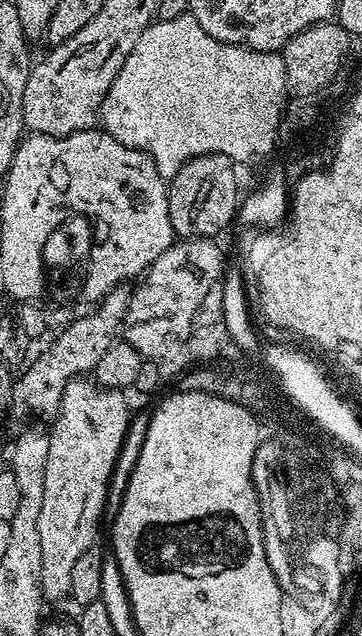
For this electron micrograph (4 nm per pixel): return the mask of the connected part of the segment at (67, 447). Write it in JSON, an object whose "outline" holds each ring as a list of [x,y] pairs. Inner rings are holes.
{"outline":[[[89,379],[67,383],[49,433],[49,454],[45,468],[43,508],[39,510],[39,555],[41,556],[41,596],[46,602],[66,600],[71,587],[71,567],[83,551],[94,548],[97,524],[105,509],[105,492],[113,464],[121,453],[125,432],[129,429],[129,405],[119,389],[106,389]]]}

